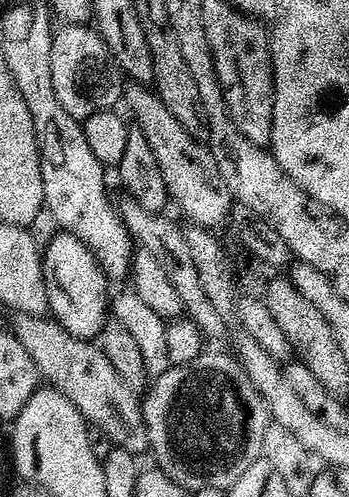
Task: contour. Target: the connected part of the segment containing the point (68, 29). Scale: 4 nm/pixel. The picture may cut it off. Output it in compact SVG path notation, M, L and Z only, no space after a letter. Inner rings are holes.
M64 24L53 33L50 44L50 77L54 79L54 92L62 108L70 116L86 119L95 110L111 110L121 101L125 79L120 67L112 61L108 46L91 25Z

